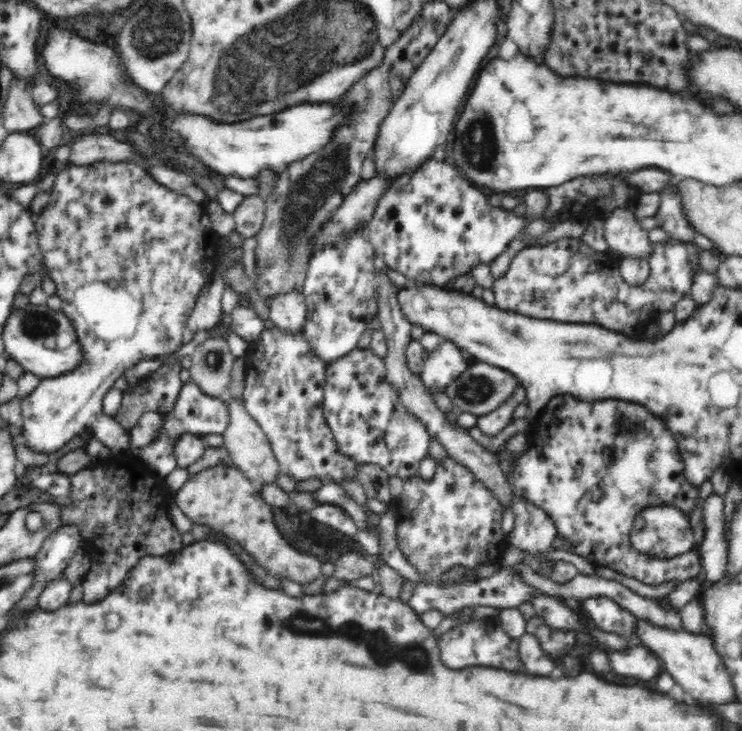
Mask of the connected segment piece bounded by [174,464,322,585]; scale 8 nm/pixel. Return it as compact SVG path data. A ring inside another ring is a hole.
M218 464L204 469L198 472L198 474L189 475L188 481L182 484L182 488L174 494L174 502L187 518L194 523L206 525L216 532L221 530L230 540L237 541L239 547L247 551L271 575L279 578L287 577L300 585L313 582L321 575L322 563L320 563L320 560L313 560L312 556L300 554L296 548L292 548L282 538L282 535L278 533L276 525L274 525L270 505L260 497L258 485L249 480L235 466Z

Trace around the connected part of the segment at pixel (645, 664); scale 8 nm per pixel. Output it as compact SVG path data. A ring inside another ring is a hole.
M634 645L629 651L610 652L606 654L610 670L618 676L632 676L650 680L662 672L662 666L654 654L646 650L644 646Z

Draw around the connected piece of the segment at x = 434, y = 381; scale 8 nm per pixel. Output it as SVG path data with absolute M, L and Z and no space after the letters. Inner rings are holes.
M448 340L427 354L419 378L426 390L434 394L447 394L449 388L465 374L469 365L468 356Z

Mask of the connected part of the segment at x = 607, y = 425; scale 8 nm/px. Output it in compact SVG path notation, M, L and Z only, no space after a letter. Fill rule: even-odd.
M566 393L565 395L554 395L546 403L546 406L542 407L537 413L534 424L526 432L527 437L530 441L529 449L516 457L514 462L511 462L512 472L506 473L505 476L507 484L510 486L511 493L516 493L520 497L527 498L537 503L540 508L543 508L554 521L555 527L557 528L557 534L567 536L574 544L577 544L575 553L582 558L588 559L588 562L593 566L608 567L617 572L626 572L632 578L644 582L644 584L651 584L656 586L666 581L678 581L684 582L688 578L694 578L700 574L701 559L699 553L694 550L686 552L686 554L680 555L677 559L672 560L658 560L644 555L638 555L632 549L630 544L630 533L635 524L635 520L638 515L642 512L646 512L650 507L674 507L674 510L680 511L680 514L684 515L686 519L692 516L694 508L696 508L696 499L699 498L700 486L694 485L694 482L690 482L690 478L686 472L686 462L682 459L682 452L678 447L677 438L674 434L663 424L662 420L659 420L644 406L628 402L621 401L618 399L606 399L597 401L583 401L576 399L571 394Z

